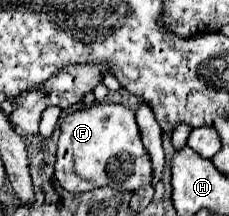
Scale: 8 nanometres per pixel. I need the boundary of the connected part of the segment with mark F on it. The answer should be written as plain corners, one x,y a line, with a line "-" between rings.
97,103
73,111
61,121
55,177
69,193
83,193
95,187
135,191
153,179
151,159
141,143
135,113
117,103

